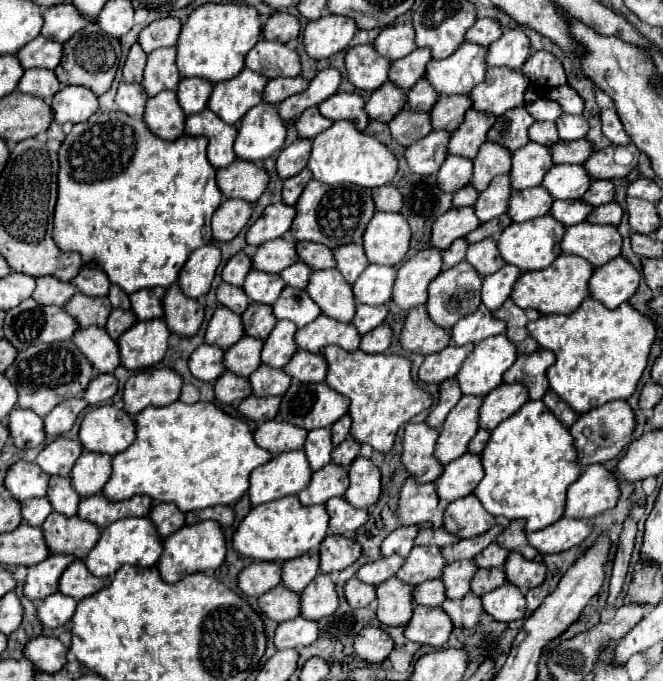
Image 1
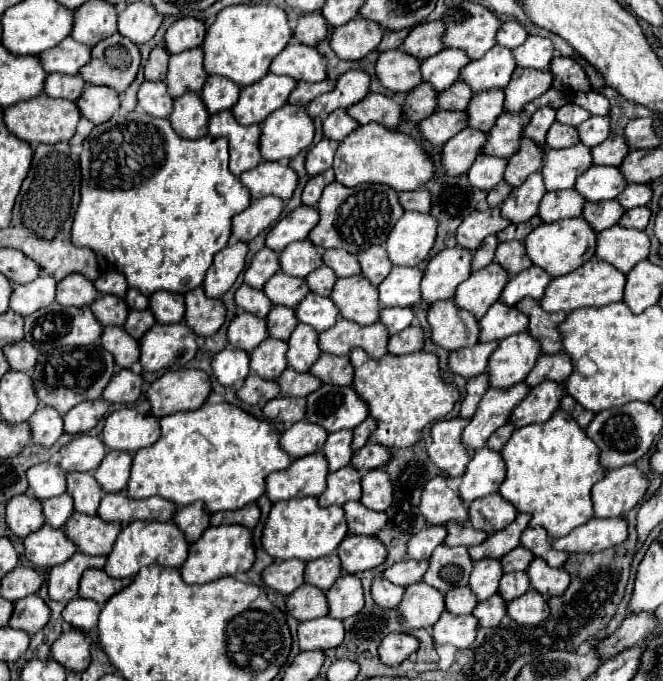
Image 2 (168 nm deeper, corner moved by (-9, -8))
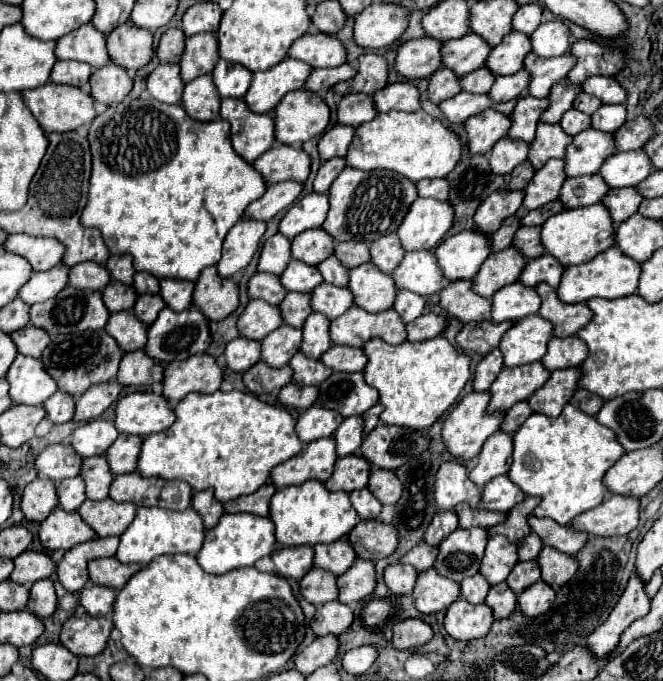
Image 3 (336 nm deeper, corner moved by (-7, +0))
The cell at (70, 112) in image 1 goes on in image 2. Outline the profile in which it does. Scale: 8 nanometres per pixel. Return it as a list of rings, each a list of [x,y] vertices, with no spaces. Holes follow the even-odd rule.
[[[88,84],[76,104],[84,118],[92,120],[94,124],[102,124],[120,108],[120,94],[110,86]]]

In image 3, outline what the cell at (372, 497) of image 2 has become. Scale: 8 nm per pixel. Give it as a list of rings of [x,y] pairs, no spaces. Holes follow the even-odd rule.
[[[372,468],[370,470],[370,480],[368,480],[368,490],[372,490],[372,494],[382,504],[396,504],[400,494],[402,494],[402,484],[392,470]]]

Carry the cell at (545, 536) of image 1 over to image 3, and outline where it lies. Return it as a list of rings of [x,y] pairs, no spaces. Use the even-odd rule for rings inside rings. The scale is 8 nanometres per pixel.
[[[608,496],[600,506],[576,516],[570,524],[590,536],[626,536],[638,526],[638,498]]]

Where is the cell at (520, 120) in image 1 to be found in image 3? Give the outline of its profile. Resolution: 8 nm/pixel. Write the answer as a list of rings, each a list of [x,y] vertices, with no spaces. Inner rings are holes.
[[[560,80],[556,86],[552,86],[548,94],[548,102],[550,102],[548,110],[544,110],[540,122],[548,122],[548,124],[560,122],[562,114],[568,108],[572,108],[572,100],[578,92],[580,92],[580,84],[572,84],[570,80]]]

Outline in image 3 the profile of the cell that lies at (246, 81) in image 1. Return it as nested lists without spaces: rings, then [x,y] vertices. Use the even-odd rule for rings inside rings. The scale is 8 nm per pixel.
[[[286,58],[270,70],[254,74],[252,84],[244,96],[244,102],[252,112],[272,112],[286,92],[304,88],[310,70],[312,68],[304,62]]]

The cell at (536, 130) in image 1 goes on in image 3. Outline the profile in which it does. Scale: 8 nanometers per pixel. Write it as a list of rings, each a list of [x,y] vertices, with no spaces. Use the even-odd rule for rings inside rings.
[[[570,108],[568,112],[564,112],[564,116],[562,116],[562,120],[560,120],[560,126],[562,126],[562,130],[564,130],[566,134],[574,136],[574,134],[590,128],[590,116],[586,116],[586,114]]]

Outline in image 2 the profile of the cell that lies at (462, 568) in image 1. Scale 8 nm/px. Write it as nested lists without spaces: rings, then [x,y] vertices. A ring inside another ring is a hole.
[[[484,558],[474,564],[470,576],[470,588],[478,594],[478,600],[488,600],[492,594],[498,592],[500,578],[504,576],[502,564],[496,558]]]

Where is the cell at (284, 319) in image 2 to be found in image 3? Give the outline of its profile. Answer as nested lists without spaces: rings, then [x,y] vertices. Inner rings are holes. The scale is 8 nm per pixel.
[[[288,292],[278,308],[280,308],[284,324],[294,326],[294,328],[302,328],[306,316],[312,312],[312,308],[310,308],[310,294]]]

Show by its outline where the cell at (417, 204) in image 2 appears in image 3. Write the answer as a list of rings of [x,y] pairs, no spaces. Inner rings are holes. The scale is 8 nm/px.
[[[444,178],[420,180],[416,184],[416,190],[418,190],[418,196],[424,196],[424,198],[436,198],[436,200],[448,198],[448,182]]]

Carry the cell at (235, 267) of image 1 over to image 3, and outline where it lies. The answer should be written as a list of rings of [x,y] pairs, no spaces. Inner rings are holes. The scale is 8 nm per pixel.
[[[274,234],[268,238],[260,250],[258,270],[268,274],[282,274],[290,262],[290,240],[282,234]]]

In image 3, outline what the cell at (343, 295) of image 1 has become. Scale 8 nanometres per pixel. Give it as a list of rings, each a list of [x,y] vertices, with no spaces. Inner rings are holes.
[[[366,262],[358,268],[352,268],[348,280],[348,290],[354,296],[354,304],[366,312],[382,312],[392,308],[396,298],[396,286],[390,274],[376,270],[374,264]]]

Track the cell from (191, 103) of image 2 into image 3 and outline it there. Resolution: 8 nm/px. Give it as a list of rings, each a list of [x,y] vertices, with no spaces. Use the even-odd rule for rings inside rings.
[[[198,76],[196,80],[188,82],[182,92],[182,106],[186,114],[196,122],[208,122],[218,118],[220,98],[214,90],[212,76]]]

